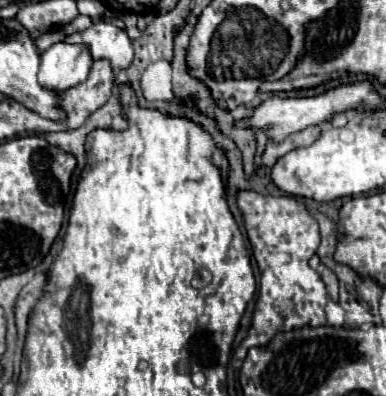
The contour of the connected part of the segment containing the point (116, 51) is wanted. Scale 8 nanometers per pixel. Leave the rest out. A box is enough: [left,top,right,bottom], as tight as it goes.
[63,22,133,70]

